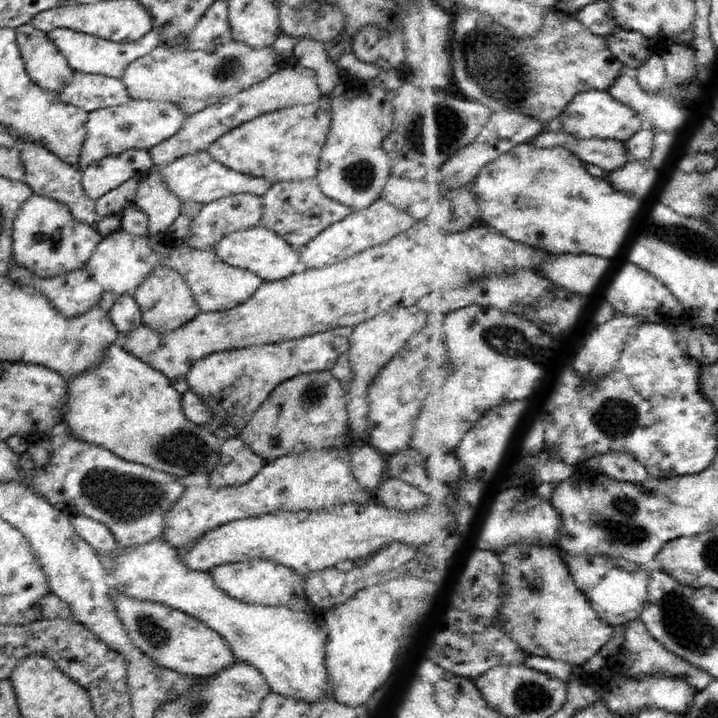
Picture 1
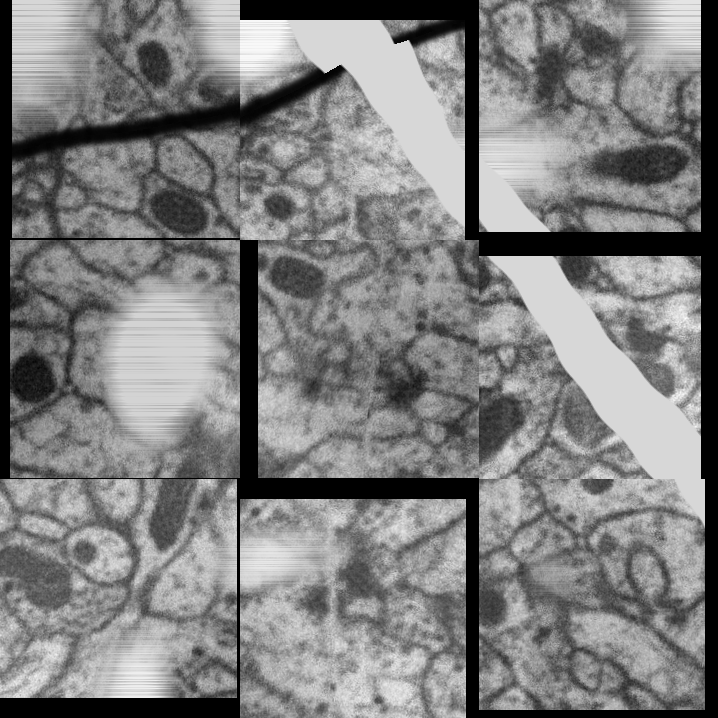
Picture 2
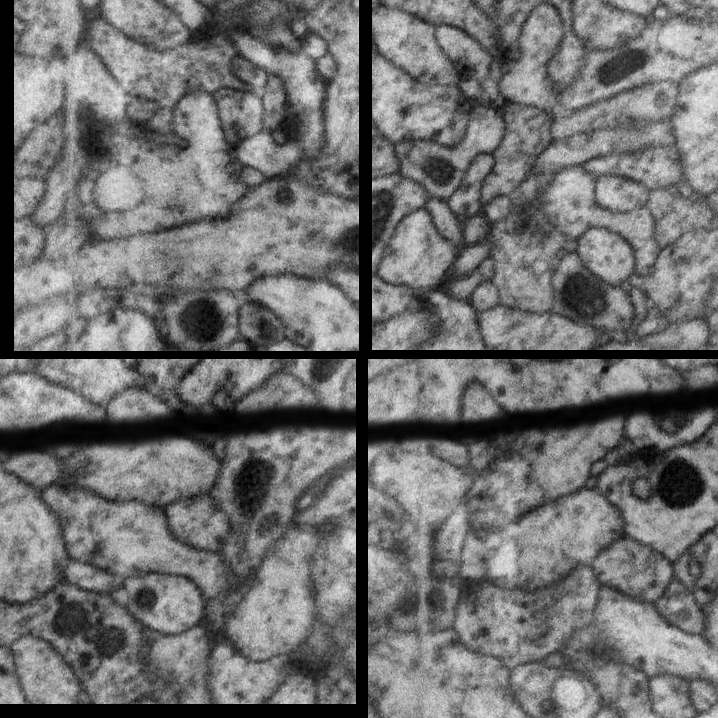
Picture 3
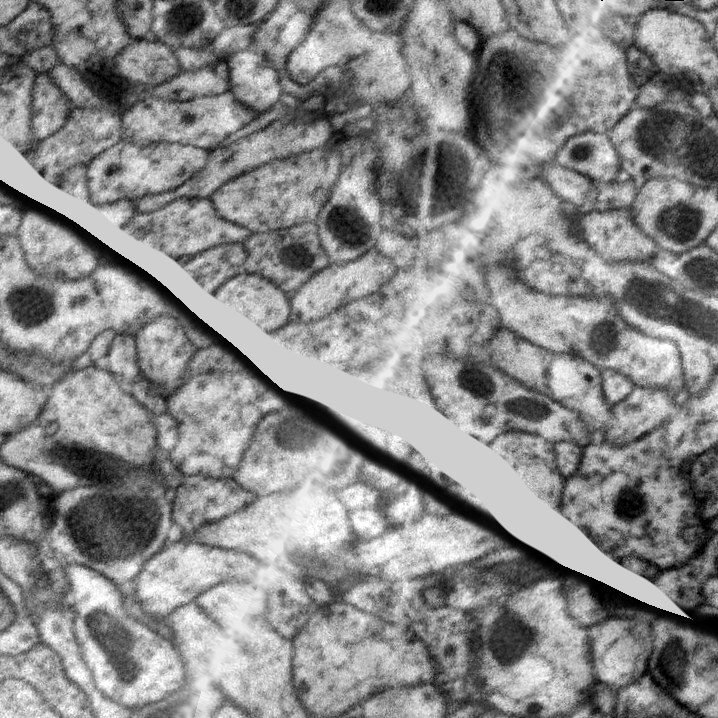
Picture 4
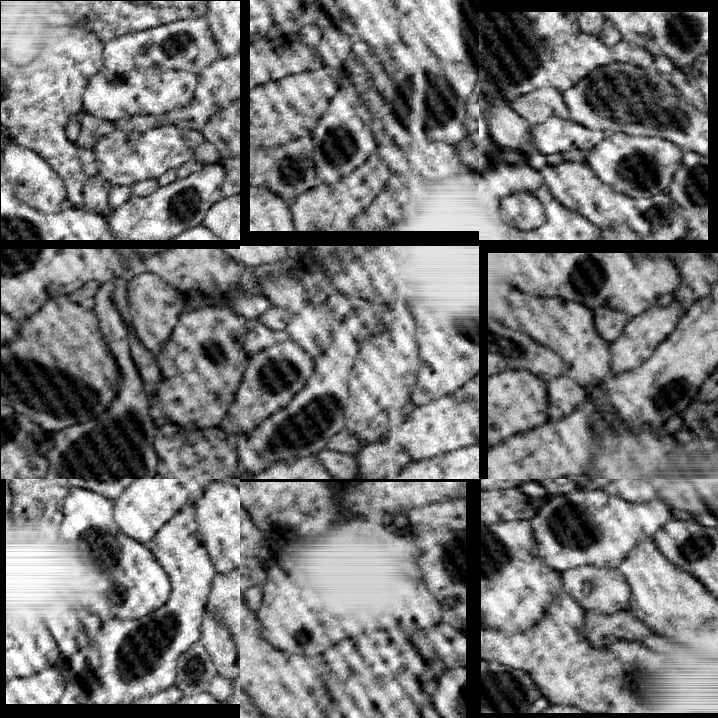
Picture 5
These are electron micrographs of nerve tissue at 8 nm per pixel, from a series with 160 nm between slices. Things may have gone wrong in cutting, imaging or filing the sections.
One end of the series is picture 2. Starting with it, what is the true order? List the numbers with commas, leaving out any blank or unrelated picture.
2, 3, 1, 4, 5

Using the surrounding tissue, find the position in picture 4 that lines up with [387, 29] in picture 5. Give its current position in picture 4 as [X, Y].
[401, 104]

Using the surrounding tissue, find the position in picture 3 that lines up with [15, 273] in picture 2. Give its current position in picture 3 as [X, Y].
[58, 375]

